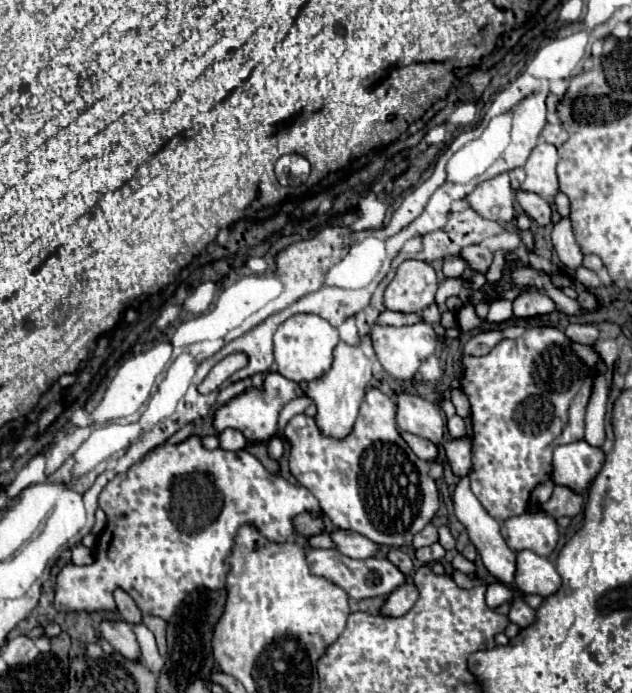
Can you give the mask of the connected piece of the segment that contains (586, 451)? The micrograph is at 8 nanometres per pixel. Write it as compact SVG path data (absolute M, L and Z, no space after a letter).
M574 441L554 449L552 481L566 485L576 493L584 493L588 483L598 475L604 465L604 453L590 449L586 441Z

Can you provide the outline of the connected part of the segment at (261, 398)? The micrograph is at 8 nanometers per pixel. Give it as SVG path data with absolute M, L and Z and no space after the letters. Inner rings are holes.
M270 371L270 373L264 377L262 387L250 387L250 389L246 389L244 393L232 397L232 399L230 399L228 403L224 403L222 407L218 407L218 409L214 411L214 421L212 421L212 425L214 425L216 431L224 431L224 429L228 429L228 427L230 427L230 429L236 429L236 431L240 431L248 441L266 441L266 439L270 439L270 437L274 437L274 435L280 435L280 431L278 431L278 415L280 415L282 407L284 407L288 401L292 401L292 399L296 399L296 397L302 397L302 395L306 395L306 393L302 391L302 387L300 387L298 383L294 383L294 381L286 379L286 377L282 377L282 375L276 373L276 371Z

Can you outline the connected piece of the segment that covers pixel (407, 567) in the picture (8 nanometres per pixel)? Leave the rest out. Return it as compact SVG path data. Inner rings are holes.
M390 549L388 553L386 553L386 557L404 573L404 575L410 575L412 573L412 569L414 569L414 565L412 565L412 559L410 559L410 555L408 553L404 553L404 551L398 551L398 549Z

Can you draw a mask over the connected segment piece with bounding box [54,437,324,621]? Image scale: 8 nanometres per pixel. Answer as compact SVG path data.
M190 437L178 445L170 445L170 443L162 443L160 447L152 449L142 461L134 463L128 471L116 475L108 485L106 489L102 491L100 495L100 507L104 509L106 517L108 517L108 525L104 531L110 531L112 537L106 543L98 543L94 547L94 555L96 555L96 561L92 565L74 565L74 563L68 563L60 573L58 573L58 579L56 579L56 609L58 611L100 611L100 609L116 609L116 603L114 603L114 597L112 597L112 591L116 587L122 587L134 601L136 605L140 607L142 613L146 615L156 615L156 617L162 617L162 619L170 619L174 615L174 611L178 609L178 605L184 601L186 593L192 593L194 589L198 587L208 587L208 589L222 589L226 585L226 575L230 571L228 563L226 563L226 557L230 555L232 547L234 547L234 539L238 535L238 529L242 525L254 525L266 539L270 541L276 541L276 543L286 543L292 539L294 535L294 529L292 529L292 519L298 515L298 513L312 513L312 517L324 517L322 515L322 509L316 501L316 497L308 491L308 489L302 489L300 485L292 485L288 483L286 479L282 477L276 477L276 475L270 475L264 465L254 457L250 455L248 451L224 451L224 449L214 449L214 451L208 451L202 447L200 443L200 437Z

